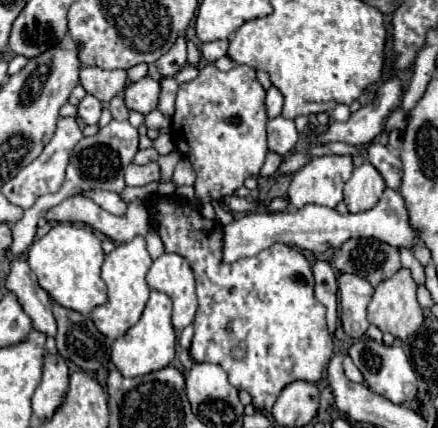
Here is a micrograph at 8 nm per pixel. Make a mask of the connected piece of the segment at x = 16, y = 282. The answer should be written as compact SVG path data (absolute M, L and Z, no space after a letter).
M25 258L11 260L11 272L7 276L7 290L15 292L23 310L33 320L33 328L45 336L57 334L55 316L51 312L49 294L37 284L37 276L33 276Z

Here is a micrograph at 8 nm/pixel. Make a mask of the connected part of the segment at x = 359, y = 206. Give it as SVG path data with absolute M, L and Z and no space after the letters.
M363 162L361 166L357 166L351 178L345 182L343 190L349 212L363 212L373 208L385 188L387 184L385 180L381 180L381 174L377 172L377 168L373 168L373 164Z

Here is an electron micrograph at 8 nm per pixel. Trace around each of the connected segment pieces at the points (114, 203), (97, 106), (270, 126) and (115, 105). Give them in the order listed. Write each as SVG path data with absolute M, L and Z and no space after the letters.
M101 190L101 192L81 192L81 194L89 196L89 198L93 198L93 194L95 194L95 202L97 202L101 208L105 208L107 212L111 212L111 214L123 216L123 214L127 212L127 204L125 204L125 202L119 198L119 194L115 194L115 192Z
M87 94L83 100L81 100L81 104L77 106L79 108L79 120L83 122L83 124L87 124L87 126L91 126L91 124L97 124L99 122L99 116L101 116L101 102L95 98L95 96L91 96L91 94Z
M283 116L269 120L267 122L267 140L269 140L269 150L279 152L281 156L287 156L299 140L295 122L287 120Z
M117 94L117 96L109 102L109 110L111 110L111 114L113 114L115 120L127 120L129 110L127 110L127 106L125 106L125 102L123 102L123 94Z

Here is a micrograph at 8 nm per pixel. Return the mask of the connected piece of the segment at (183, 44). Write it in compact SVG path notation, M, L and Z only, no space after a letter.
M181 34L173 48L157 60L157 68L161 76L175 76L187 64L187 36Z

